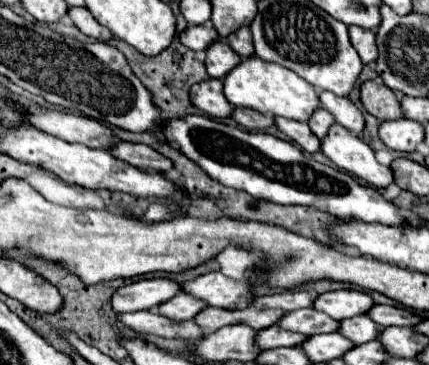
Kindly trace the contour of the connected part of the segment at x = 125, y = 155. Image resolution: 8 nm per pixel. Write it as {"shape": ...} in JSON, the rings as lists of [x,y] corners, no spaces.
{"shape":[[[120,141],[116,147],[112,147],[110,153],[114,157],[120,157],[122,161],[138,167],[138,169],[152,169],[152,171],[158,171],[158,173],[166,173],[174,167],[174,163],[168,157],[164,157],[162,153],[154,151],[148,145]]]}

